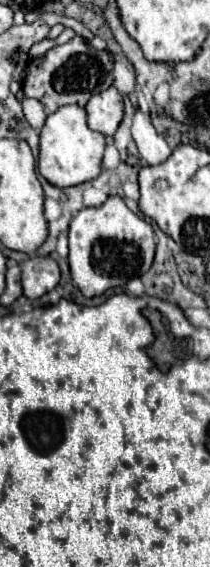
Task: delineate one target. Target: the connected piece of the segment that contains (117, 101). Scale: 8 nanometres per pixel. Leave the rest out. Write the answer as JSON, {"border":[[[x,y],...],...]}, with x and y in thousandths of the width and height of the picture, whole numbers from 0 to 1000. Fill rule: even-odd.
{"border":[[[529,152],[500,162],[443,166],[405,194],[414,194],[414,219],[433,229],[481,233],[500,240],[538,240],[586,208],[586,169],[548,152]]]}

